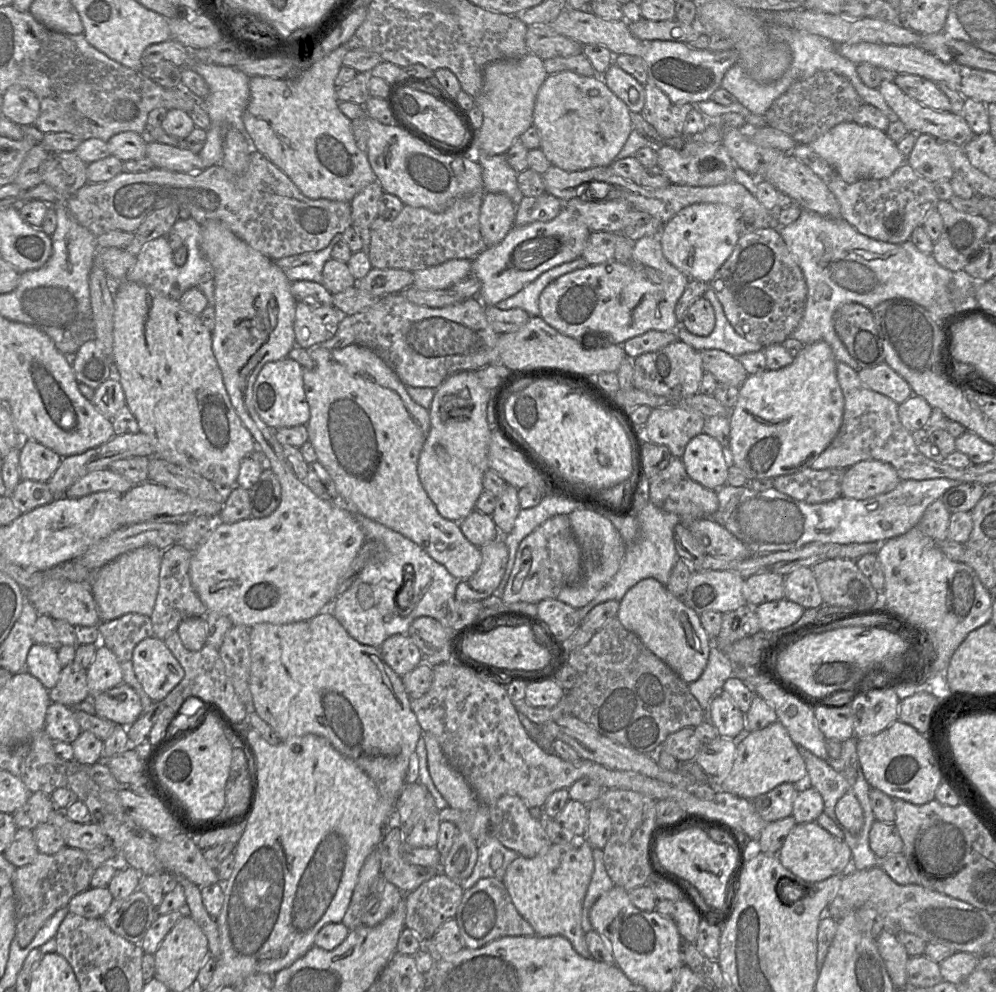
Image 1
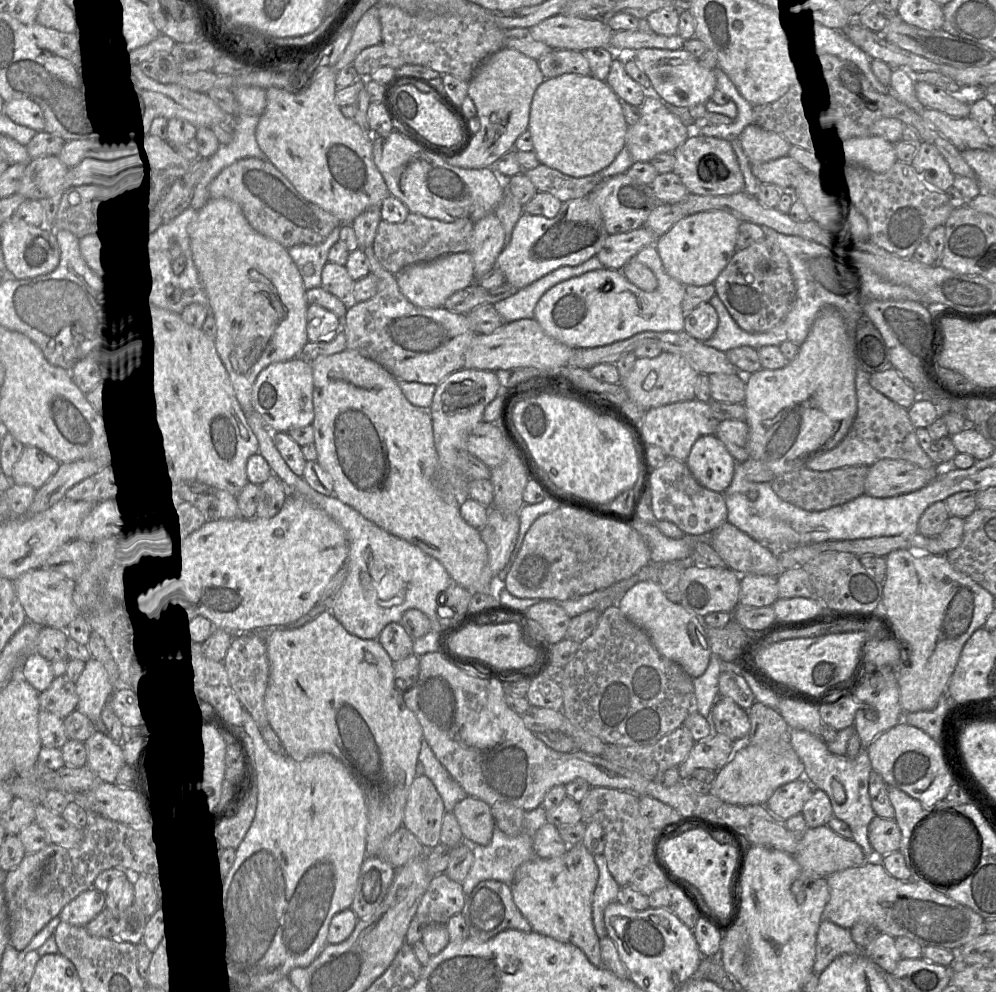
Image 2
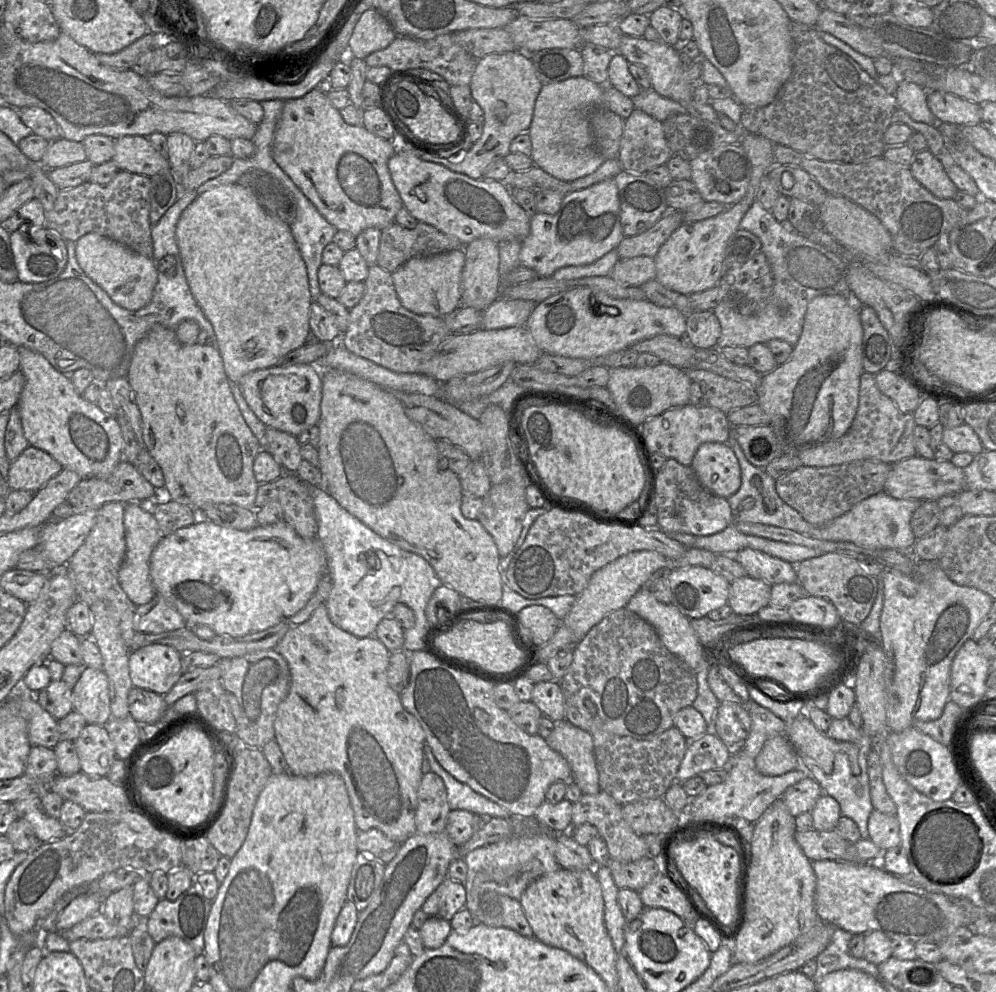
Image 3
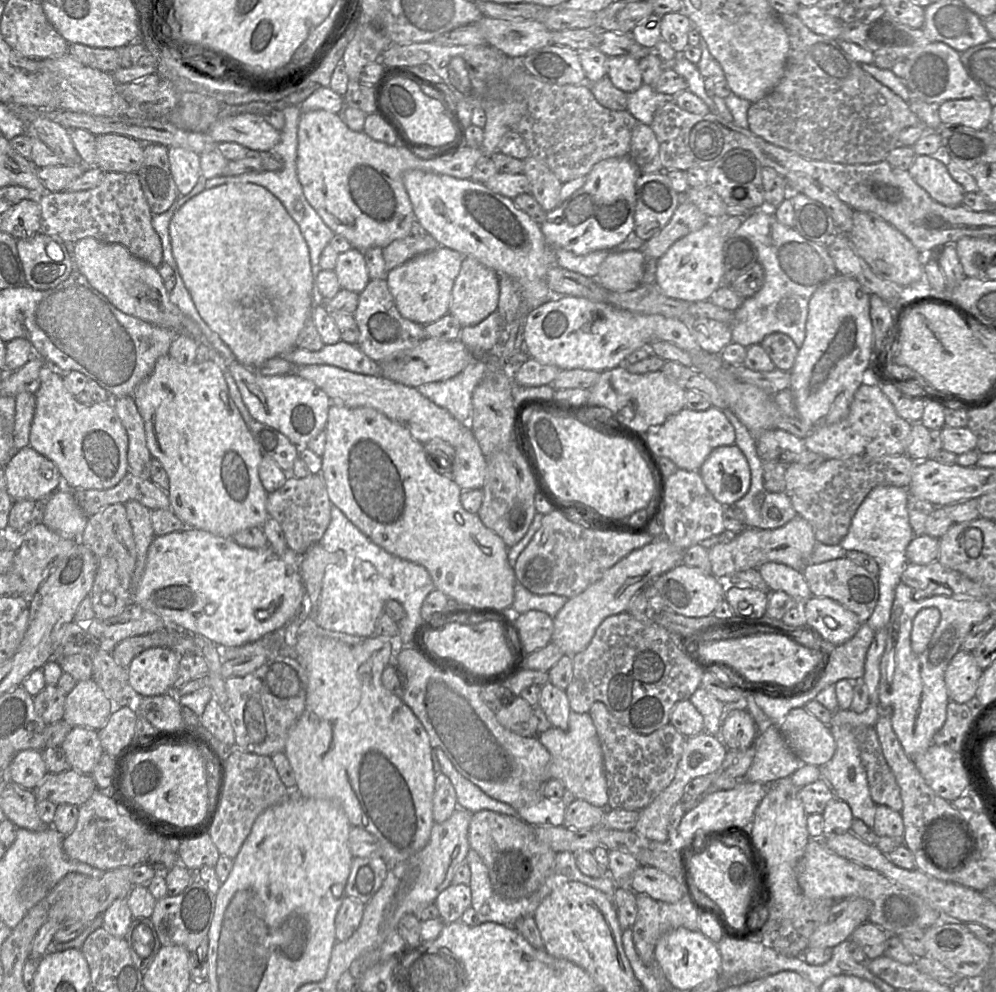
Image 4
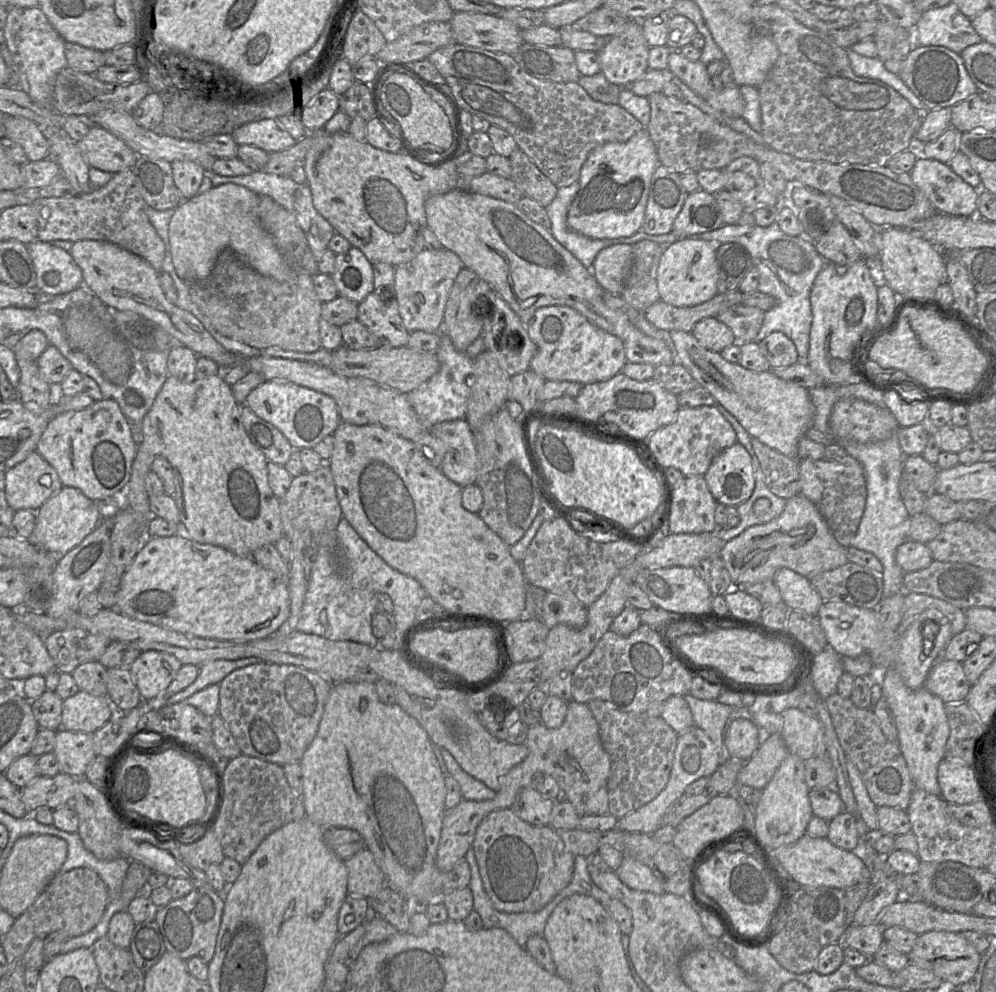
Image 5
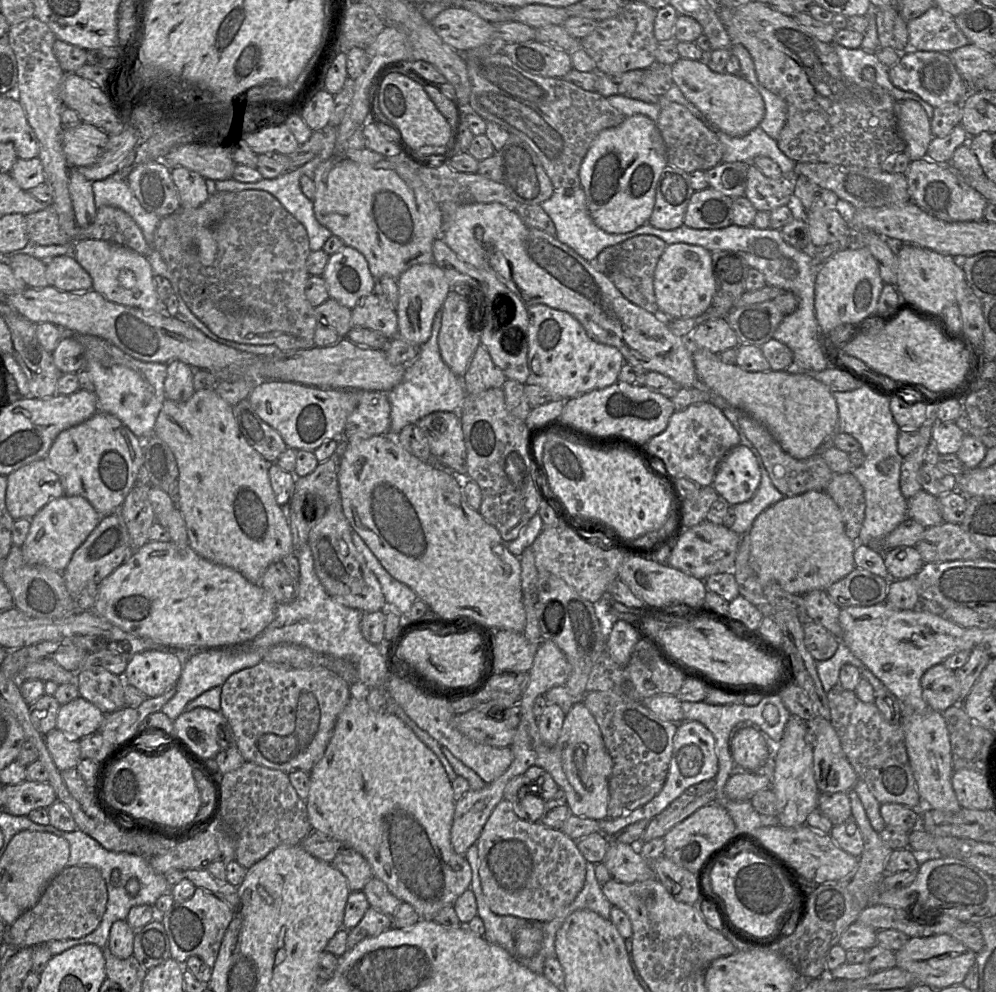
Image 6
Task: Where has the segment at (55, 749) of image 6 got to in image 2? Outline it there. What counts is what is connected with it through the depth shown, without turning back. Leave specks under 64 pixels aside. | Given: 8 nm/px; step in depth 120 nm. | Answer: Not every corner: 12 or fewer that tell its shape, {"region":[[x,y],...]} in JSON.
{"region":[[96,730],[84,741],[86,765],[115,783],[126,764],[121,742]]}

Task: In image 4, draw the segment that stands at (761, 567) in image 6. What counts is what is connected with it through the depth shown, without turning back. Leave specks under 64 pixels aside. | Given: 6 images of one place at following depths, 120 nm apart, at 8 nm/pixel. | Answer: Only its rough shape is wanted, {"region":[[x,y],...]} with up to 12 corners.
{"region":[[800,515],[708,549],[712,574],[777,562],[803,571],[816,543]]}

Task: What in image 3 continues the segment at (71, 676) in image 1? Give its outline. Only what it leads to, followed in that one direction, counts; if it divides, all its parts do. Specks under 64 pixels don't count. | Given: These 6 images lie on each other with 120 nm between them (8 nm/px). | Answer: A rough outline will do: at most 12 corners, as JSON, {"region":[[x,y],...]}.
{"region":[[52,680],[35,698],[60,720],[73,710],[72,688]]}

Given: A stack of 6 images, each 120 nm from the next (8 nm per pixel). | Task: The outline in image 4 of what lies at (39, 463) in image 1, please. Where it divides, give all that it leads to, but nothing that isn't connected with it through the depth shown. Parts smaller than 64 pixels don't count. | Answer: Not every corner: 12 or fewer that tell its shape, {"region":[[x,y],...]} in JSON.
{"region":[[29,446],[4,465],[14,501],[46,501],[63,485]]}

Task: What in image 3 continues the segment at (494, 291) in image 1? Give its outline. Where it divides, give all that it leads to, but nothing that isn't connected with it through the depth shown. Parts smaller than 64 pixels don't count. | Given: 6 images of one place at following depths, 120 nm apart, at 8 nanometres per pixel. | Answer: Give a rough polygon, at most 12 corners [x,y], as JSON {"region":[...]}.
{"region":[[607,179],[533,215],[519,263],[541,278],[593,263],[624,237]]}

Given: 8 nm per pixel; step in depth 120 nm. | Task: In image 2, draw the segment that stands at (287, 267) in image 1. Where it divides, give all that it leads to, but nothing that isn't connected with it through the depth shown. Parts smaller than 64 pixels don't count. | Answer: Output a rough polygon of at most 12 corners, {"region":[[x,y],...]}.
{"region":[[340,226],[316,245],[287,248],[306,290],[321,286]]}

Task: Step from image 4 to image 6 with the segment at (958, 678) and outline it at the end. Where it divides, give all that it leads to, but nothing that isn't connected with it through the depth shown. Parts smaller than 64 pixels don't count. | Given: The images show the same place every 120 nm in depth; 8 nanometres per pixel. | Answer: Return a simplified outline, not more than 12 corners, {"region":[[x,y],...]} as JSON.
{"region":[[939,663],[922,675],[922,696],[942,713],[961,704],[954,671]]}

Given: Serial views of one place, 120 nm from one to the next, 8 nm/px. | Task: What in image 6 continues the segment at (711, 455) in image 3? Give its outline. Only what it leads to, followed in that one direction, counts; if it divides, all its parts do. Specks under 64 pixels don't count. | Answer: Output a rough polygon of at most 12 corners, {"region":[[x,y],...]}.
{"region":[[732,448],[712,486],[730,506],[750,500],[761,481],[753,453]]}

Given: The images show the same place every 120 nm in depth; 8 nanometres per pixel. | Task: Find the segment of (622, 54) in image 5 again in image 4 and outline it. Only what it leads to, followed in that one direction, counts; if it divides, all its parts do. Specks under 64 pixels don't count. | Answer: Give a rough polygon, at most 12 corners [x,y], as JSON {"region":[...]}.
{"region":[[608,57],[607,76],[625,93],[643,84],[639,61]]}

